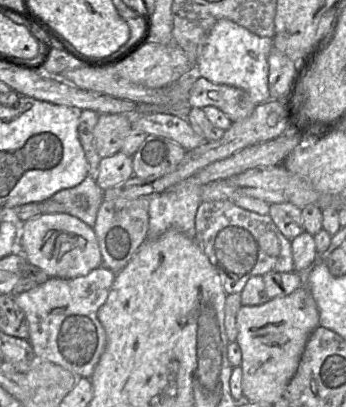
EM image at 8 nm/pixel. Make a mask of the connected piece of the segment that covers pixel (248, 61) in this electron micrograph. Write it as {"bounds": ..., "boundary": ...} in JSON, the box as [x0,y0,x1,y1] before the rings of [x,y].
{"bounds":[196,19,272,105],"boundary":[[[220,19],[201,45],[196,67],[202,78],[244,90],[256,105],[270,99],[268,89],[268,55],[272,38],[260,37],[229,19]]]}

